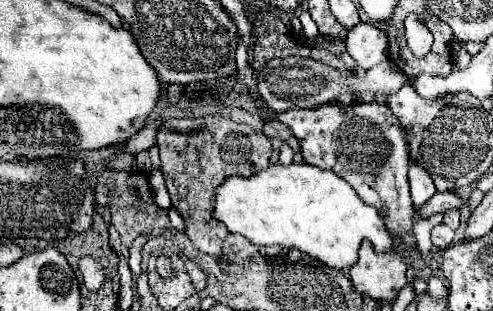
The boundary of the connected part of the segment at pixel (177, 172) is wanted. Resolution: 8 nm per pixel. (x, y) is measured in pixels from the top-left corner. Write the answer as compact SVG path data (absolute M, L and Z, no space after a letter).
M205 116L165 120L159 128L157 144L167 192L177 212L185 218L187 236L201 252L211 254L219 266L229 266L223 258L223 240L229 232L211 216L215 188L219 188L229 176L253 176L255 172L269 168L269 156L273 150L271 140L247 124L237 124L221 116Z

